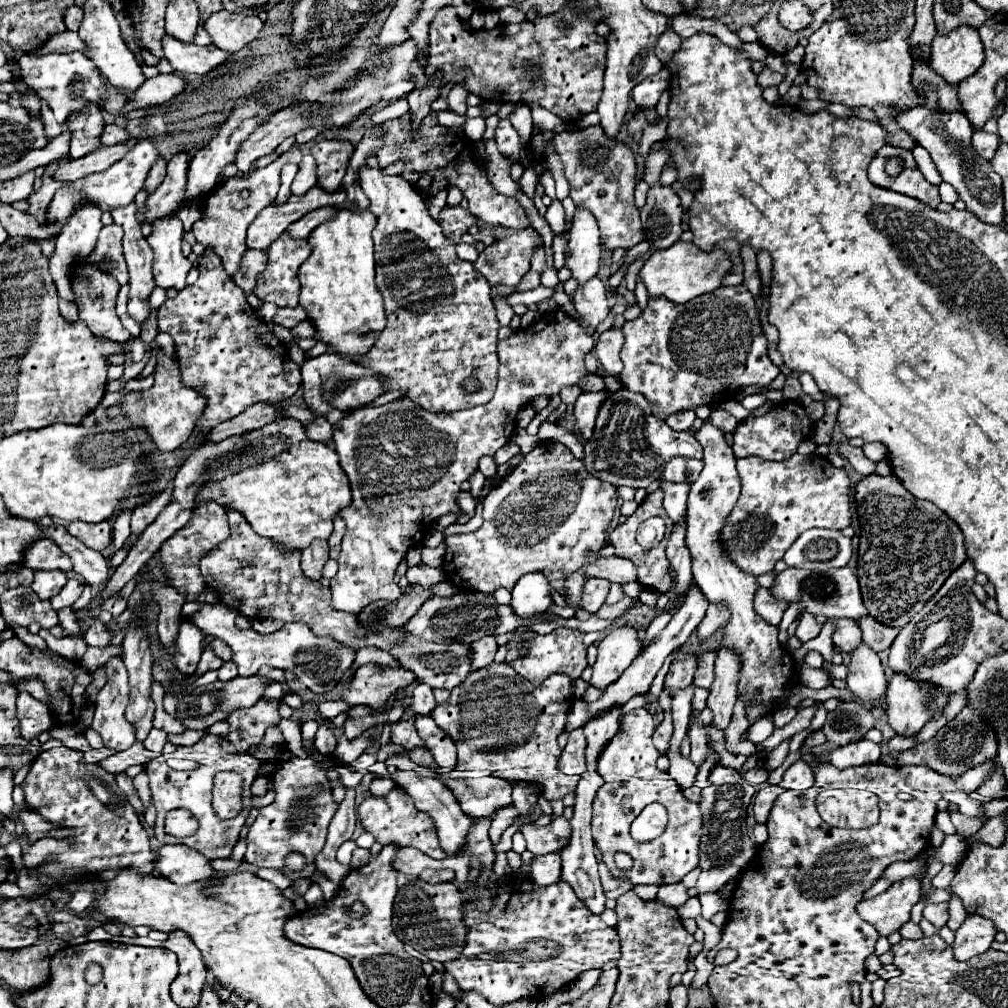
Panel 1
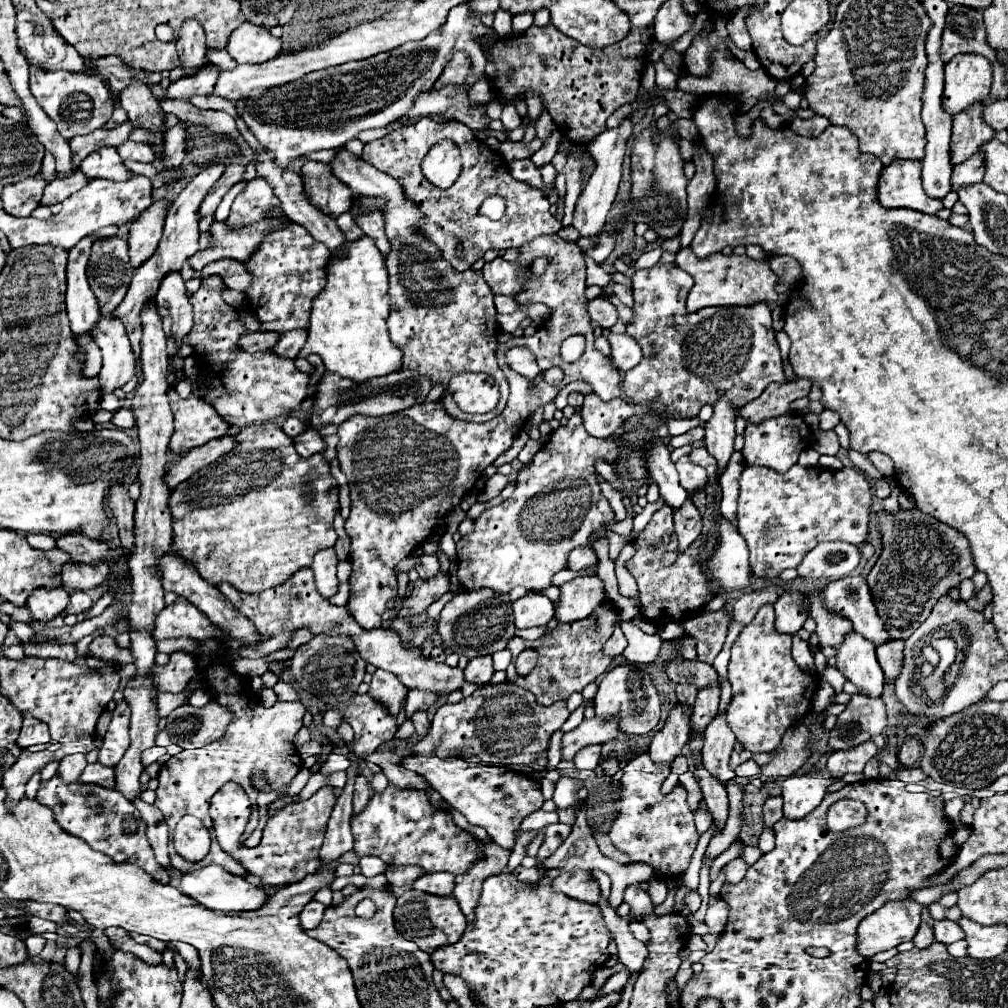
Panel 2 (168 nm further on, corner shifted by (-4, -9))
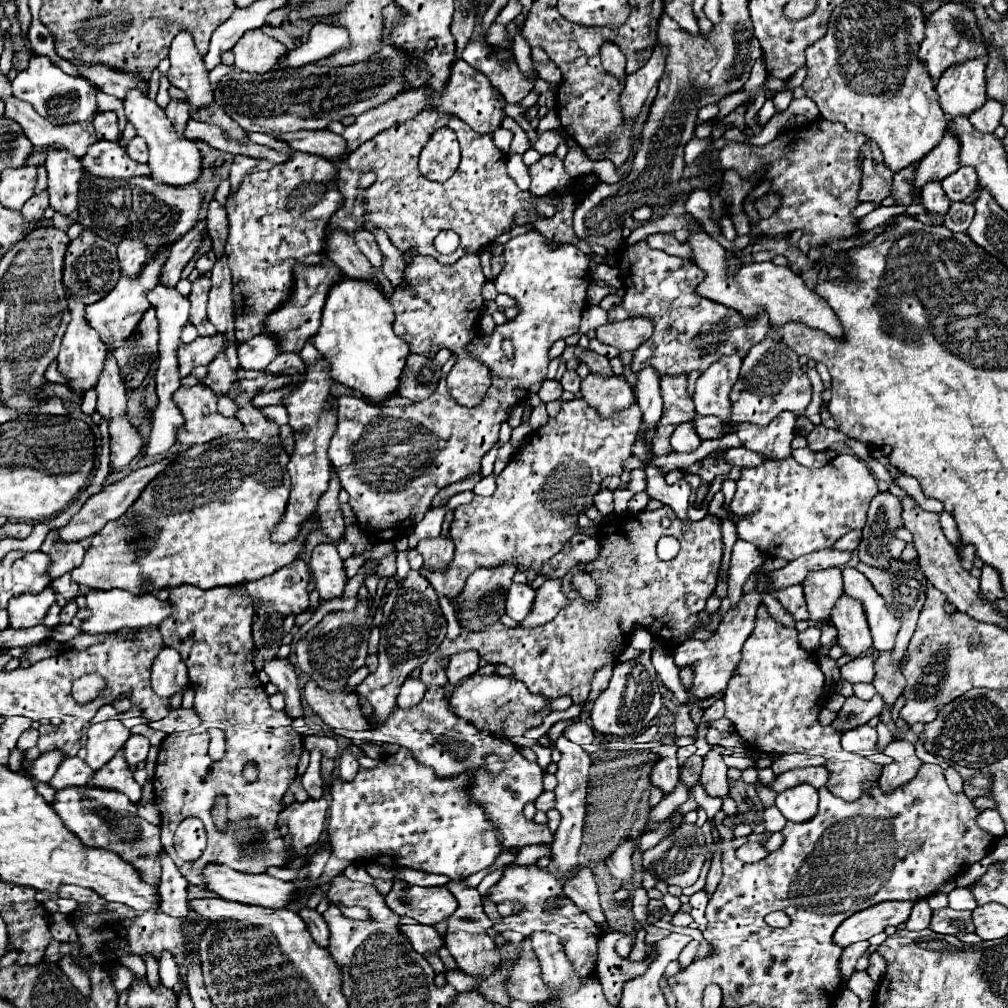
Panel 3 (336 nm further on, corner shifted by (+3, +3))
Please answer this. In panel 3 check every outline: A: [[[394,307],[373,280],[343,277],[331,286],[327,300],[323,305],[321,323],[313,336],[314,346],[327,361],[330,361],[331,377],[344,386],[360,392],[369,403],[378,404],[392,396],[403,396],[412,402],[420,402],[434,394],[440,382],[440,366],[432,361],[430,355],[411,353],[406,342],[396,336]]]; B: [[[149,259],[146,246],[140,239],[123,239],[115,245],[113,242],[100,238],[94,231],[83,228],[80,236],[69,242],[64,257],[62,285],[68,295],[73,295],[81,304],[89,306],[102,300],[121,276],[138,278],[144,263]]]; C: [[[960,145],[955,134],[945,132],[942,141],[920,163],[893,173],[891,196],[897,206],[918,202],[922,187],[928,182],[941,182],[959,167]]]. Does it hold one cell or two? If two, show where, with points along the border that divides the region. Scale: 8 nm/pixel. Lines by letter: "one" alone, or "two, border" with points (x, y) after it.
A: two, border (410, 352), (401, 371), (397, 394)
B: two, border (117, 245), (116, 257), (121, 275)
C: two, border (917, 164), (912, 180), (912, 192), (919, 198)

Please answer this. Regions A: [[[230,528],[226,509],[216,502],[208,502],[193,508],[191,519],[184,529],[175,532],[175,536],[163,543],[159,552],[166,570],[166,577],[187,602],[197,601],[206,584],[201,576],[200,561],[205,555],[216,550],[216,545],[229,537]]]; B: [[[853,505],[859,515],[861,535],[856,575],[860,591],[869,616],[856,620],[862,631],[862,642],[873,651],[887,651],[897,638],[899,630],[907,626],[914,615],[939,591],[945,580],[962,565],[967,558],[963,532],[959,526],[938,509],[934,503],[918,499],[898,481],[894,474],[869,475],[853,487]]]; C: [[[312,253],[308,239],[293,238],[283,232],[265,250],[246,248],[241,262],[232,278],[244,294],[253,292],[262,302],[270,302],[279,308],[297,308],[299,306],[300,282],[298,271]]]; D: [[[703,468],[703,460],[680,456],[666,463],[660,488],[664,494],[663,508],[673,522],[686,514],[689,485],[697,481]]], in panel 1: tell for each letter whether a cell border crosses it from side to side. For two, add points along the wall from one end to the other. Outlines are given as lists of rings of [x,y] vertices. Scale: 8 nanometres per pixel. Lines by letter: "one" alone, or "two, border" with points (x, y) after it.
A: one
B: two, border (869, 616), (871, 615), (876, 620), (898, 630)
C: two, border (264, 250), (265, 265), (256, 279), (252, 291)
D: two, border (661, 478), (675, 482), (687, 482), (689, 484)

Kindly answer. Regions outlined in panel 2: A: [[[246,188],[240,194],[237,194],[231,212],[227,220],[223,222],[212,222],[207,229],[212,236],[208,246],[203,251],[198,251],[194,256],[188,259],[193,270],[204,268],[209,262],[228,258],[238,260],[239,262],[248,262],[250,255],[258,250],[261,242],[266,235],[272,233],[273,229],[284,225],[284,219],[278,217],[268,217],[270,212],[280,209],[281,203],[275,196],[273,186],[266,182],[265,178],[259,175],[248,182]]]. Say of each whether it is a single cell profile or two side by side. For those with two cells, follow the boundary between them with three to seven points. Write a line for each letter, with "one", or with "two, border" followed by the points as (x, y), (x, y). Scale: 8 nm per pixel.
A: two, border (267, 217), (265, 216), (248, 225), (236, 227), (223, 223)

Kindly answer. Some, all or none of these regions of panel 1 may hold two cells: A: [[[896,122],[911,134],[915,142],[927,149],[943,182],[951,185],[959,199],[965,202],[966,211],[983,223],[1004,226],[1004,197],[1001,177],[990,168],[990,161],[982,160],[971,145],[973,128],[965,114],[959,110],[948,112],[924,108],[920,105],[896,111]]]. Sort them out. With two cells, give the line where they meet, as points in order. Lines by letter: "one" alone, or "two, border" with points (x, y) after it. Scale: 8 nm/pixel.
A: one

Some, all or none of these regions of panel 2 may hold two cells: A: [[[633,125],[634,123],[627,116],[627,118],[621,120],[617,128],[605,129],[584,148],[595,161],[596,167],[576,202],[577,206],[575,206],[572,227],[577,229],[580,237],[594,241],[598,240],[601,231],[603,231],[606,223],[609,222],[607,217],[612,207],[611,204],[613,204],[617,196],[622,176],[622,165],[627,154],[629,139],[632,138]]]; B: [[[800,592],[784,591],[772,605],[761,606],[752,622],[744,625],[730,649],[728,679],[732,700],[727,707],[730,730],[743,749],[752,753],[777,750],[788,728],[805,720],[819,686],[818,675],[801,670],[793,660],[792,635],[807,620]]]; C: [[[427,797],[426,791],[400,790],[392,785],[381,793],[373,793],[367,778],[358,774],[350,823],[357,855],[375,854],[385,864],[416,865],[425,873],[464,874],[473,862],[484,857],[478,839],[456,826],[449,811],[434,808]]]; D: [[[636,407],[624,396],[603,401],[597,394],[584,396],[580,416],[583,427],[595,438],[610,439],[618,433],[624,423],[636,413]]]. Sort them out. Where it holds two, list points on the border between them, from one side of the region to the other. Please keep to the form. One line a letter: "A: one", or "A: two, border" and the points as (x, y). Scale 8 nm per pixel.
A: one
B: two, border (772, 604), (774, 613), (773, 626), (779, 632), (791, 635)
C: two, border (372, 792), (361, 811), (352, 816)
D: one

